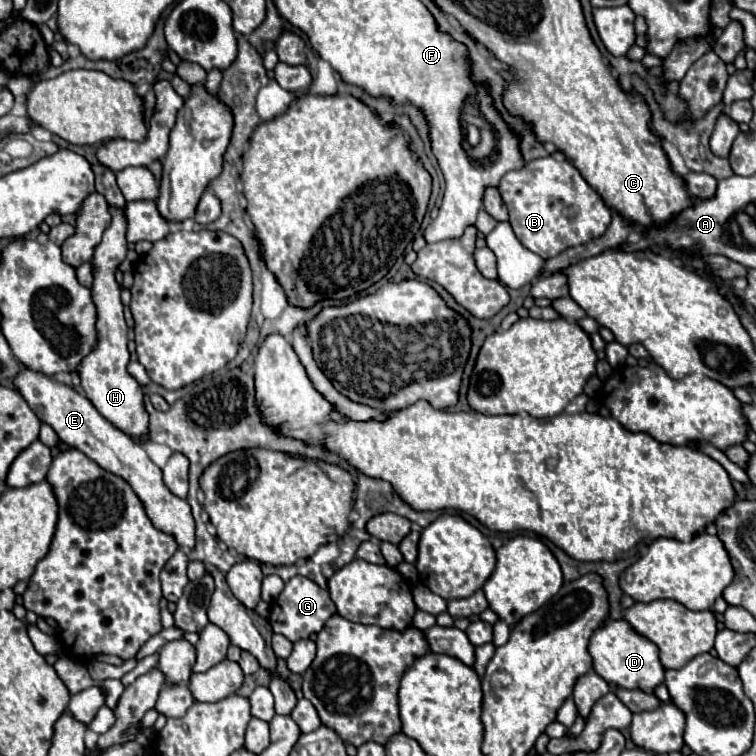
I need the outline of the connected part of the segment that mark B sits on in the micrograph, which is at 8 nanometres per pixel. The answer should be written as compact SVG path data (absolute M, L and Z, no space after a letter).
M554 156L532 160L520 170L510 170L500 180L498 190L508 206L514 234L528 250L544 260L558 256L570 246L586 244L602 236L612 220L612 212L580 172L568 160L556 160Z

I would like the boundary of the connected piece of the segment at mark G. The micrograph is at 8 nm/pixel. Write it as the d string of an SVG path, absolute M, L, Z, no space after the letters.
M294 576L286 582L282 594L276 600L276 610L270 612L270 626L276 634L286 636L290 642L318 634L324 628L324 622L336 614L336 604L332 602L328 590L322 590L316 582L306 576Z

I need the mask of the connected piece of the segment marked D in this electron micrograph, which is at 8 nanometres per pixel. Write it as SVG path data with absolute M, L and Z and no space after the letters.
M608 618L590 638L590 656L594 658L594 670L608 684L620 688L640 688L644 692L652 692L658 684L664 682L664 668L658 660L658 646L638 634L624 618L612 620Z

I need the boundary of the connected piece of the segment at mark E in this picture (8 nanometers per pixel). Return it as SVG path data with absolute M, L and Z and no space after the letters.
M22 368L20 374L16 374L16 378L12 378L12 382L14 382L14 388L26 398L30 408L36 412L36 416L42 422L50 424L62 442L66 442L72 448L78 448L90 460L94 460L98 466L102 466L110 474L120 476L124 482L128 482L130 488L134 490L134 494L140 498L150 522L158 530L172 534L172 538L176 540L176 544L180 548L188 546L192 550L192 546L196 544L196 526L194 526L190 506L186 500L176 498L164 486L162 470L148 458L142 444L134 442L130 436L116 430L104 416L98 414L98 410L92 406L92 402L88 402L86 396L82 396L72 386L68 386L52 376L46 376L42 372L30 370L30 368Z

